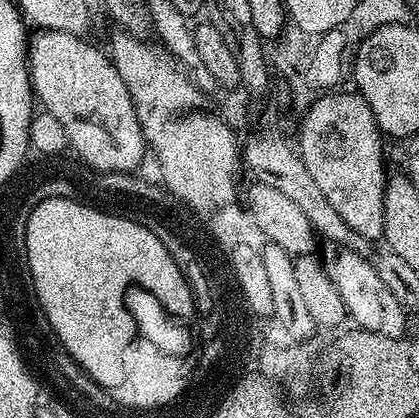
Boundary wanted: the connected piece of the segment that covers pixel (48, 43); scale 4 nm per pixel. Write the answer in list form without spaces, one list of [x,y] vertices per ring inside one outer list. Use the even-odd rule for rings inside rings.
[[[39,29],[34,35],[28,42],[30,84],[41,109],[60,120],[69,149],[74,149],[86,161],[83,163],[94,172],[137,171],[142,156],[148,152],[146,137],[142,135],[128,88],[124,80],[120,80],[120,72],[116,72],[116,68],[110,63],[107,51],[97,50],[92,43],[85,42],[86,38],[81,34]]]

